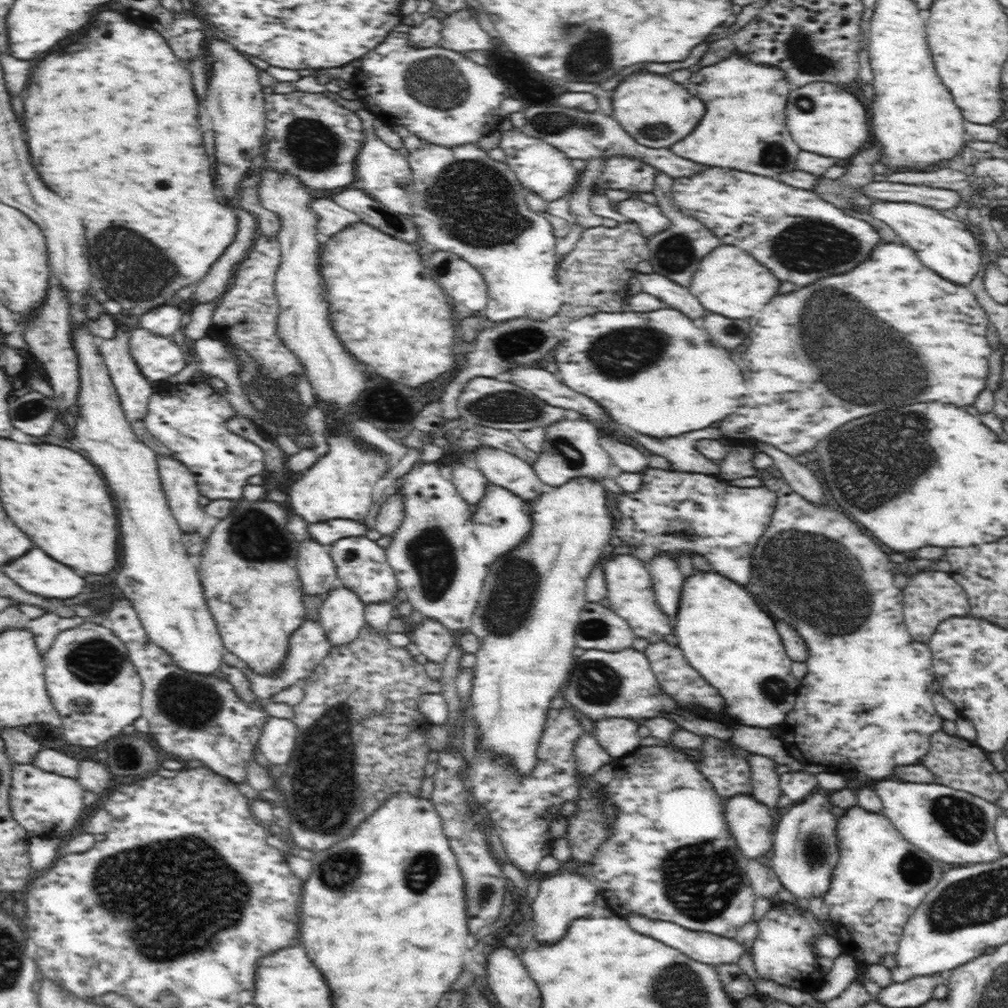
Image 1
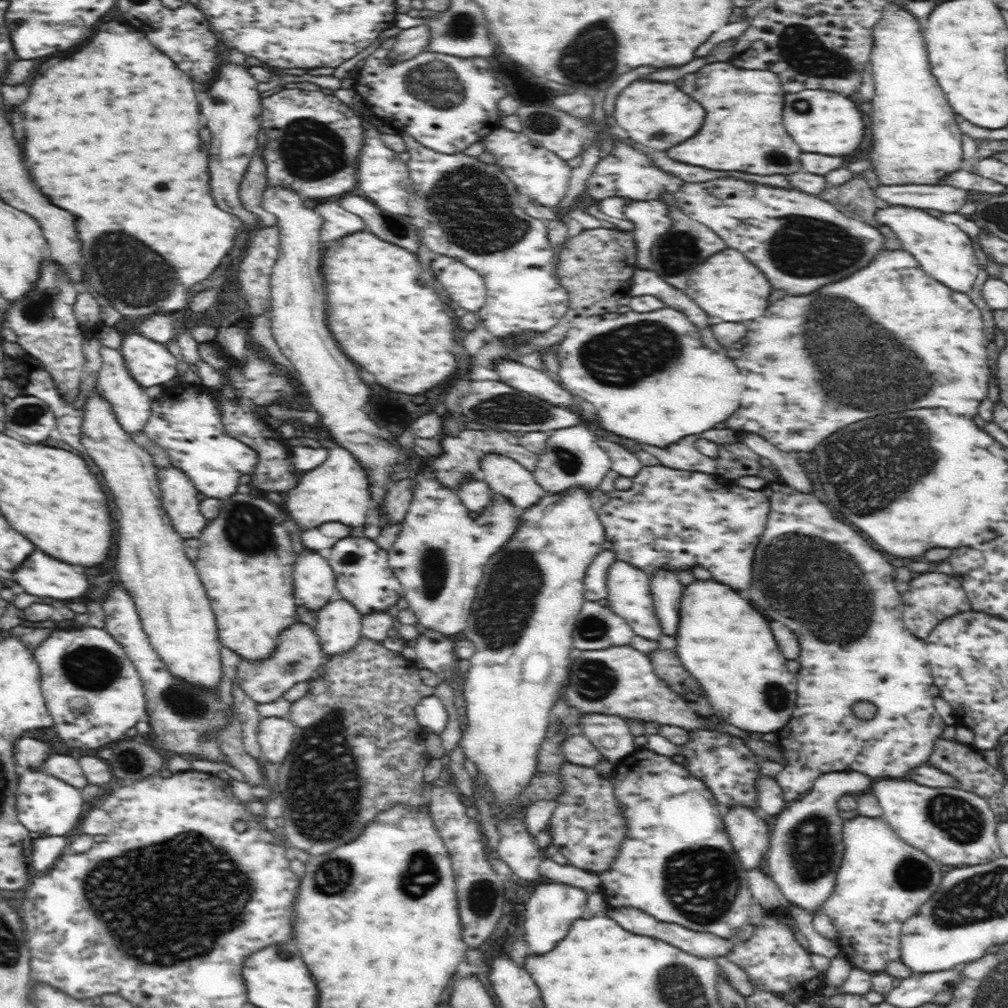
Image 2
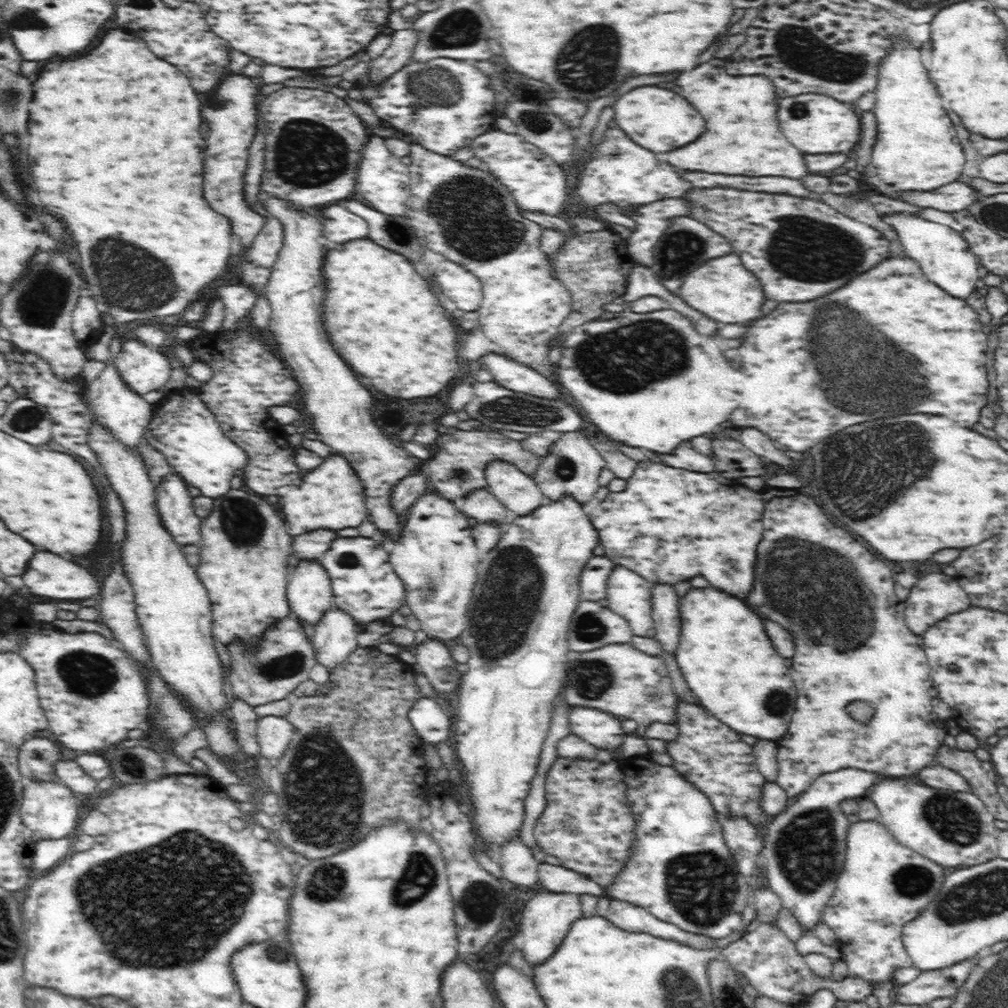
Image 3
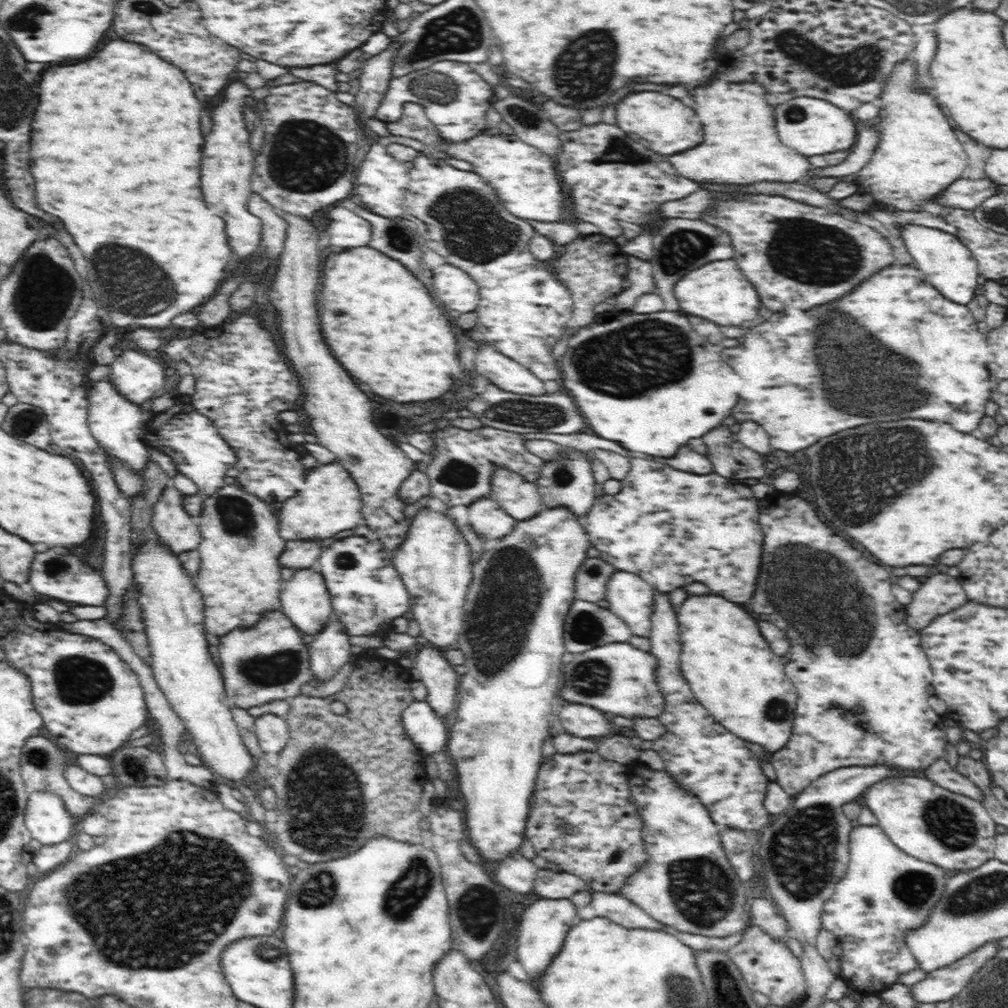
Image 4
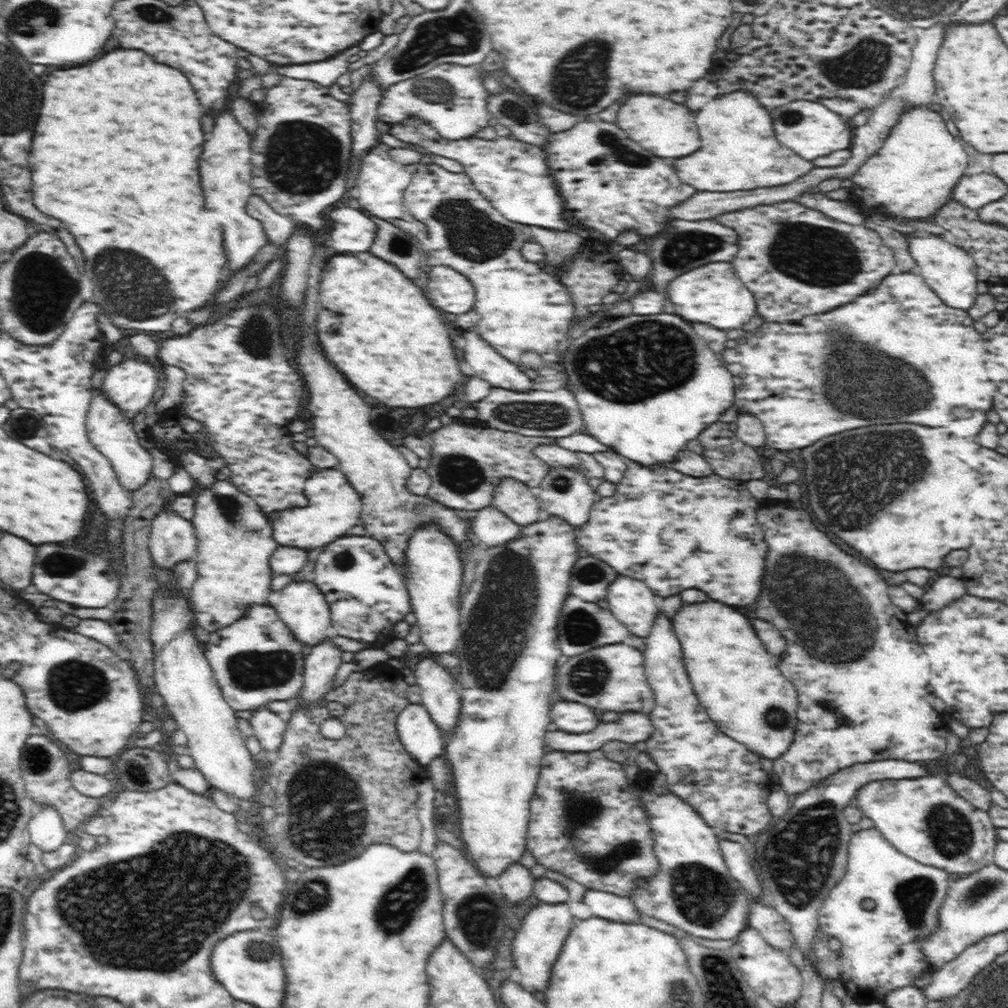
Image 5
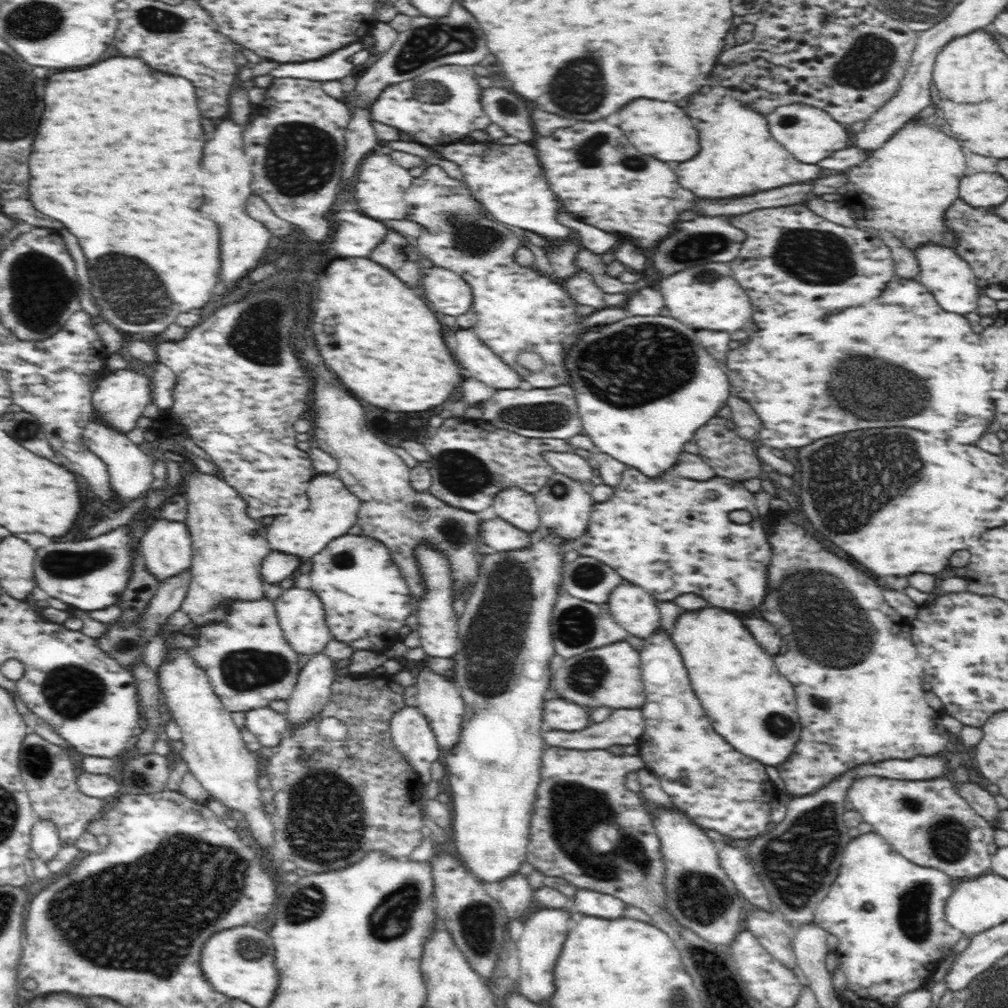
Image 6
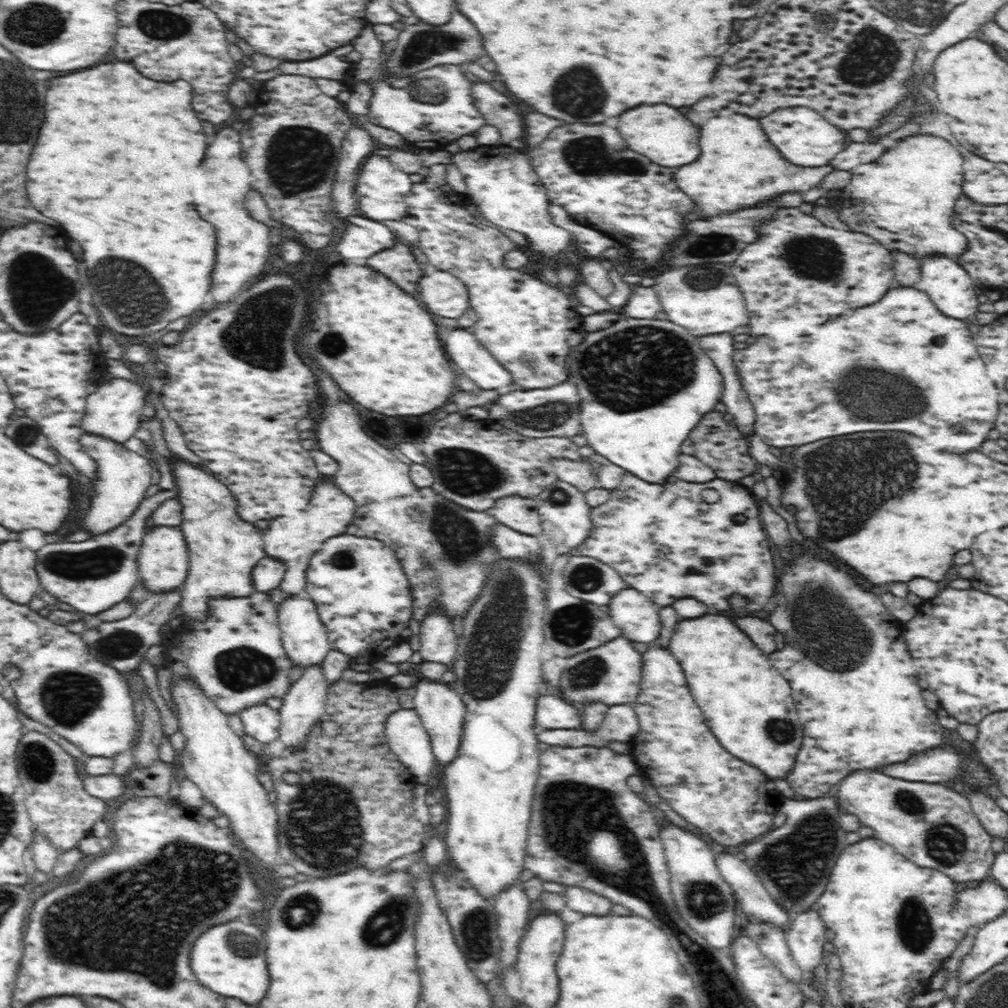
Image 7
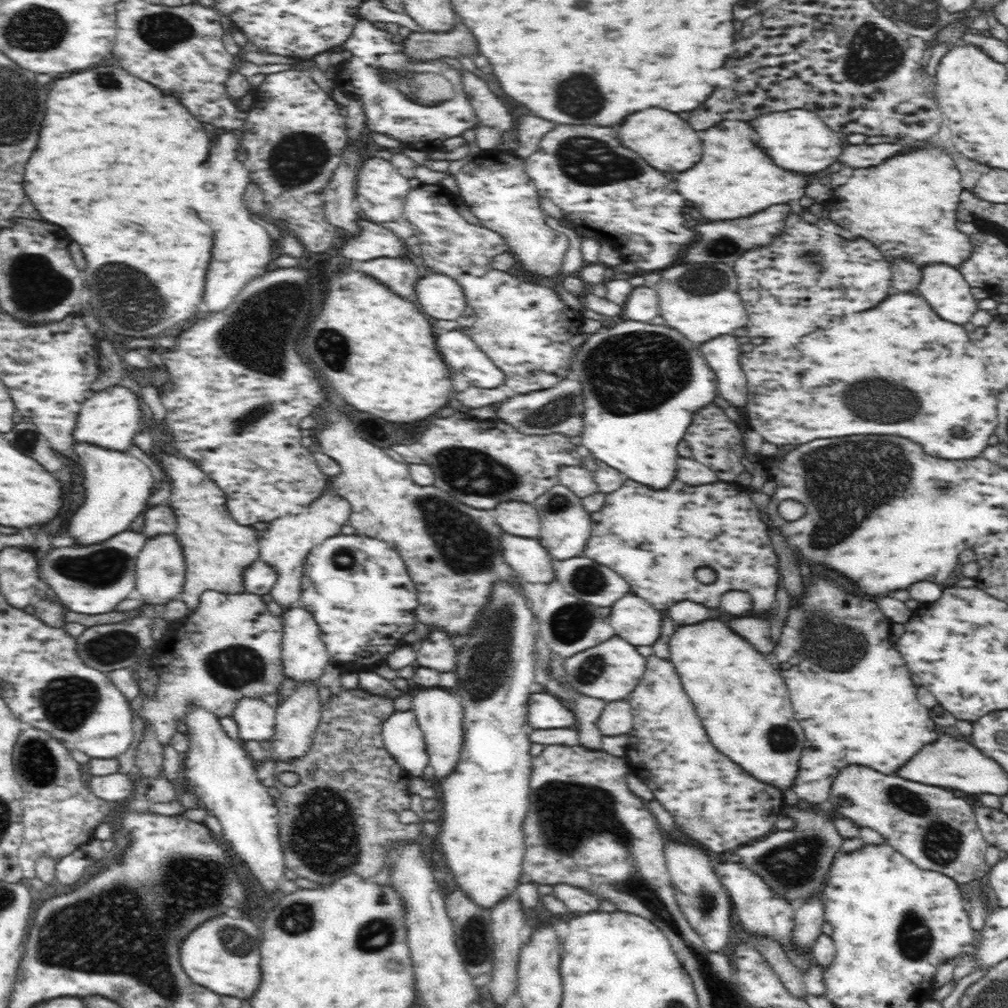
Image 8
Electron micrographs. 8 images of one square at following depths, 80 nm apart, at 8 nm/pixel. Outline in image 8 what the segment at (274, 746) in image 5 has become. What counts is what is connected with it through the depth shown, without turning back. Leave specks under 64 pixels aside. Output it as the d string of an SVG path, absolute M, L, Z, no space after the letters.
M244 695L238 699L231 717L238 723L239 740L271 741L271 736L275 734L276 711L260 698L246 698Z

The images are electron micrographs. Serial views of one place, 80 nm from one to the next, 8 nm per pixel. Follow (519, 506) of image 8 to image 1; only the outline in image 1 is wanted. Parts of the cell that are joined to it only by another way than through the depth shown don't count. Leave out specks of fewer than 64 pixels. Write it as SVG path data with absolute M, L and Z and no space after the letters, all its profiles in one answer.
M483 446L473 454L473 462L490 484L510 490L522 501L533 502L542 494L543 482L538 480L532 465L514 454Z

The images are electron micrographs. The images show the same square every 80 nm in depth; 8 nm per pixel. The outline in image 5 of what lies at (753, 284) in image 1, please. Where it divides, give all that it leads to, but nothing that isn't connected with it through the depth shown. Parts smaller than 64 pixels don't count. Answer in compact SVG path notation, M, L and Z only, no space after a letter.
M712 262L694 268L666 286L666 298L672 300L676 314L688 322L704 322L720 330L740 328L754 318L755 299L734 270L731 262Z

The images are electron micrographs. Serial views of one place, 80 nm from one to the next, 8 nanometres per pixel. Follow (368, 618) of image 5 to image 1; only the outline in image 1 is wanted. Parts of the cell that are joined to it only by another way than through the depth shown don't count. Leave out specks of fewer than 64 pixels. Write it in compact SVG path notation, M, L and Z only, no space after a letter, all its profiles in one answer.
M365 535L358 537L341 538L328 546L331 559L336 565L340 585L344 585L351 592L358 595L358 600L366 606L368 603L389 603L398 592L399 584L396 582L396 577L393 574L391 566L388 564L385 548L380 548L376 541L368 540Z

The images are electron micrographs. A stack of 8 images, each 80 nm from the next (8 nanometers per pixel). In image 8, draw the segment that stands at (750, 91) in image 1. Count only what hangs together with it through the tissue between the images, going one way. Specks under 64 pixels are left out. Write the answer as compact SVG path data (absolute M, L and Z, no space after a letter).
M722 120L716 126L708 128L702 132L702 160L698 162L698 166L685 170L684 173L678 174L678 188L681 195L688 202L694 202L694 206L700 210L702 218L716 222L716 220L732 220L732 218L742 218L752 216L754 213L768 209L769 206L784 204L790 200L799 200L806 194L806 186L808 184L816 185L816 176L820 174L812 174L814 178L804 176L793 176L790 174L782 174L782 170L774 170L774 166L770 166L770 162L766 162L766 158L762 158L762 154L758 154L758 150L754 150L751 138L750 142L746 142L746 134L750 134L751 126L746 126L746 122L742 120Z

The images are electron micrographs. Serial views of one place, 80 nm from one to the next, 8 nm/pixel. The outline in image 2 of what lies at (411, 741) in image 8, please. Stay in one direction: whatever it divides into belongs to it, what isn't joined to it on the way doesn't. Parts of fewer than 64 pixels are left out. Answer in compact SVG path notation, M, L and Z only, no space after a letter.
M436 693L427 694L426 698L422 698L413 712L419 726L426 734L440 736L450 719L449 711Z

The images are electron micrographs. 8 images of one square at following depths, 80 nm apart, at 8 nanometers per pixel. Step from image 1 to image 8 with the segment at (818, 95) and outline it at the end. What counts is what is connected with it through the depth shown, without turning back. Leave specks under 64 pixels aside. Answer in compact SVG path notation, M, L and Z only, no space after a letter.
M785 110L770 112L768 114L760 114L760 118L753 118L749 121L751 128L754 128L756 132L753 132L754 138L751 138L754 146L760 144L762 148L768 150L768 156L772 156L770 160L774 160L780 168L786 168L786 170L796 170L793 176L812 176L814 172L823 172L834 161L837 160L838 155L842 152L841 139L842 136L836 134L816 113L812 113L809 110Z

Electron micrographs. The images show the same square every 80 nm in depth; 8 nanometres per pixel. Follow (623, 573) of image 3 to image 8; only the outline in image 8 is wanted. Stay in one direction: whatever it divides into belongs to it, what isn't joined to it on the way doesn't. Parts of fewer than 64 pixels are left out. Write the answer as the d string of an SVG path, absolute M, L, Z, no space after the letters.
M626 594L612 606L608 616L615 634L634 646L652 646L660 638L662 618L658 610L636 594Z

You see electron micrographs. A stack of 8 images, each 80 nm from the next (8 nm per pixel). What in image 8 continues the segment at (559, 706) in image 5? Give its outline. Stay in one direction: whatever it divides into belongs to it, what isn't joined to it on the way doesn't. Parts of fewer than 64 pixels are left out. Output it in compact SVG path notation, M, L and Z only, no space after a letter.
M549 692L532 693L527 696L528 722L534 729L568 728L576 724L574 714L570 712L560 698Z

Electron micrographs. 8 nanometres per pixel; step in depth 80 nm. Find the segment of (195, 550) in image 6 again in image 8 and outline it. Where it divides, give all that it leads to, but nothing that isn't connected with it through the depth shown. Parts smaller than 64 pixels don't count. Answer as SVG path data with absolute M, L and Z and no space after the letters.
M164 451L160 454L160 462L170 478L170 496L167 497L170 497L170 509L176 519L174 538L182 548L183 564L186 565L183 589L177 598L185 602L189 610L195 610L206 590L246 593L241 584L242 570L258 560L260 534L254 527L238 525L230 514L226 514L226 496L222 489L203 476L193 462L177 455L168 456Z

